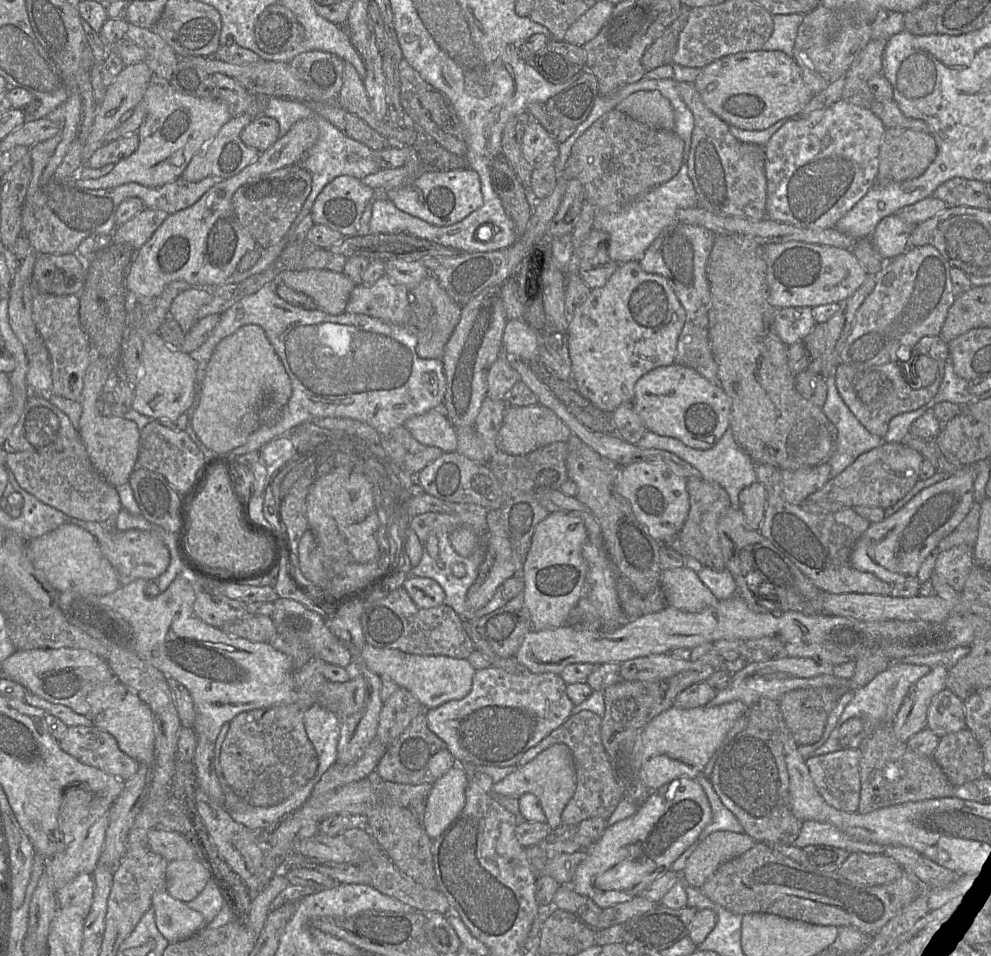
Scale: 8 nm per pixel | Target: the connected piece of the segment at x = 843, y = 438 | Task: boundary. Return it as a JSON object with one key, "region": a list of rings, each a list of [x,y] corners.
{"region":[[[833,375],[826,377],[824,414],[837,429],[837,448],[829,459],[830,478],[837,476],[861,454],[881,445],[883,437],[871,434],[841,398]]]}

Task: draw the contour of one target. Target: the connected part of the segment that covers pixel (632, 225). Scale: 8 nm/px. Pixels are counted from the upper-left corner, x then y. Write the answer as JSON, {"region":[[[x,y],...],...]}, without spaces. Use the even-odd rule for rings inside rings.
{"region":[[[688,158],[673,178],[652,188],[621,211],[617,213],[596,211],[592,228],[605,231],[609,235],[606,250],[611,260],[618,264],[639,261],[664,230],[678,223],[676,214],[679,209],[699,207],[697,194],[688,176],[687,161]]]}

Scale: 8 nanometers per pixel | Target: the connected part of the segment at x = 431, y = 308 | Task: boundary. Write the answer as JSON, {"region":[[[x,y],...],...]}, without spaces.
{"region":[[[433,274],[424,278],[415,288],[410,290],[410,297],[419,317],[419,329],[416,333],[418,356],[424,359],[442,360],[445,345],[460,320],[462,306],[449,297]]]}

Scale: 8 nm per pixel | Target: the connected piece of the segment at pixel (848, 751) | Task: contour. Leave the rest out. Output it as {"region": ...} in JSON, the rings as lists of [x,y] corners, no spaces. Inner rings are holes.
{"region":[[[845,747],[841,750],[813,755],[806,760],[810,776],[826,803],[838,810],[856,812],[860,800],[860,759],[858,748]]]}

